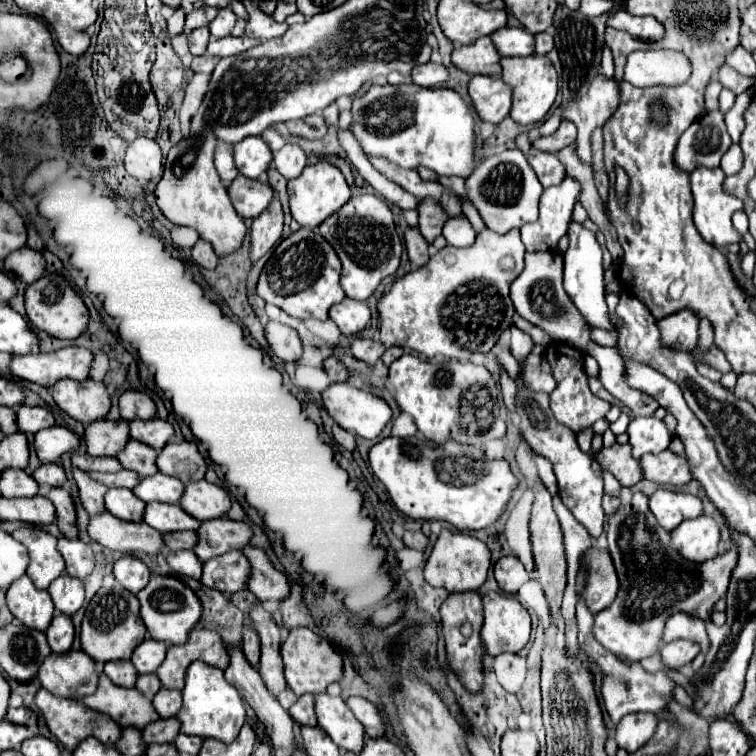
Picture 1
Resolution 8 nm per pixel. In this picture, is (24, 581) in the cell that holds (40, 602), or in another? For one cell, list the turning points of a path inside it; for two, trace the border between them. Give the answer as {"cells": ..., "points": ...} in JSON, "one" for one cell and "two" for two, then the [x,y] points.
{"cells":"one","points":[[32,592]]}

